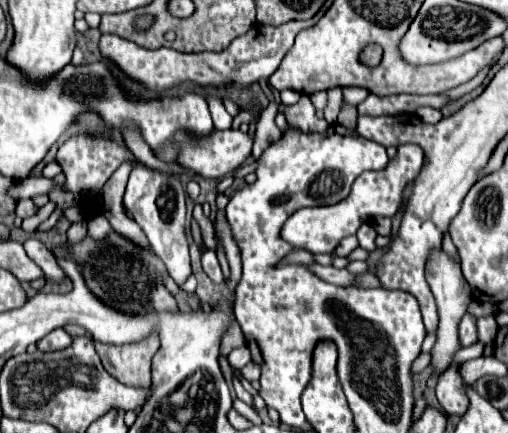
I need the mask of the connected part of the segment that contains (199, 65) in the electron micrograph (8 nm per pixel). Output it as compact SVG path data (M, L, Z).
M310 18L310 20L298 20L298 22L288 22L288 24L282 24L282 26L264 26L264 24L252 24L252 28L244 34L244 36L238 36L232 40L232 44L222 50L222 52L198 52L198 54L182 54L182 52L176 52L172 48L158 48L158 50L146 50L146 48L140 48L128 40L120 40L118 36L102 36L100 42L98 42L98 50L102 54L102 58L114 62L124 76L128 76L130 80L142 84L146 90L150 92L160 92L160 90L168 90L176 84L182 84L182 82L194 82L198 86L212 86L216 90L222 90L226 86L234 86L234 88L244 88L244 86L250 86L254 82L258 82L260 78L270 78L276 68L280 66L284 54L290 50L290 46L294 44L294 38L300 30L304 28L310 28L314 26L318 20L316 18Z

